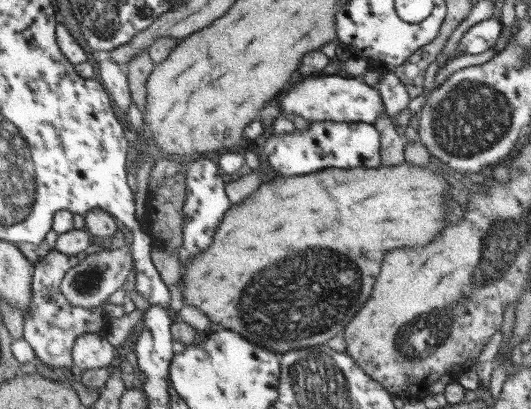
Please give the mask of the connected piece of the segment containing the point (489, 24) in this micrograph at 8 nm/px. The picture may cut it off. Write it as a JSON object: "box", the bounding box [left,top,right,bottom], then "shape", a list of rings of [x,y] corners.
{"box":[458,19,502,55],"shape":[[[484,19],[478,21],[461,37],[458,43],[462,54],[478,55],[493,47],[502,25],[500,19]]]}

